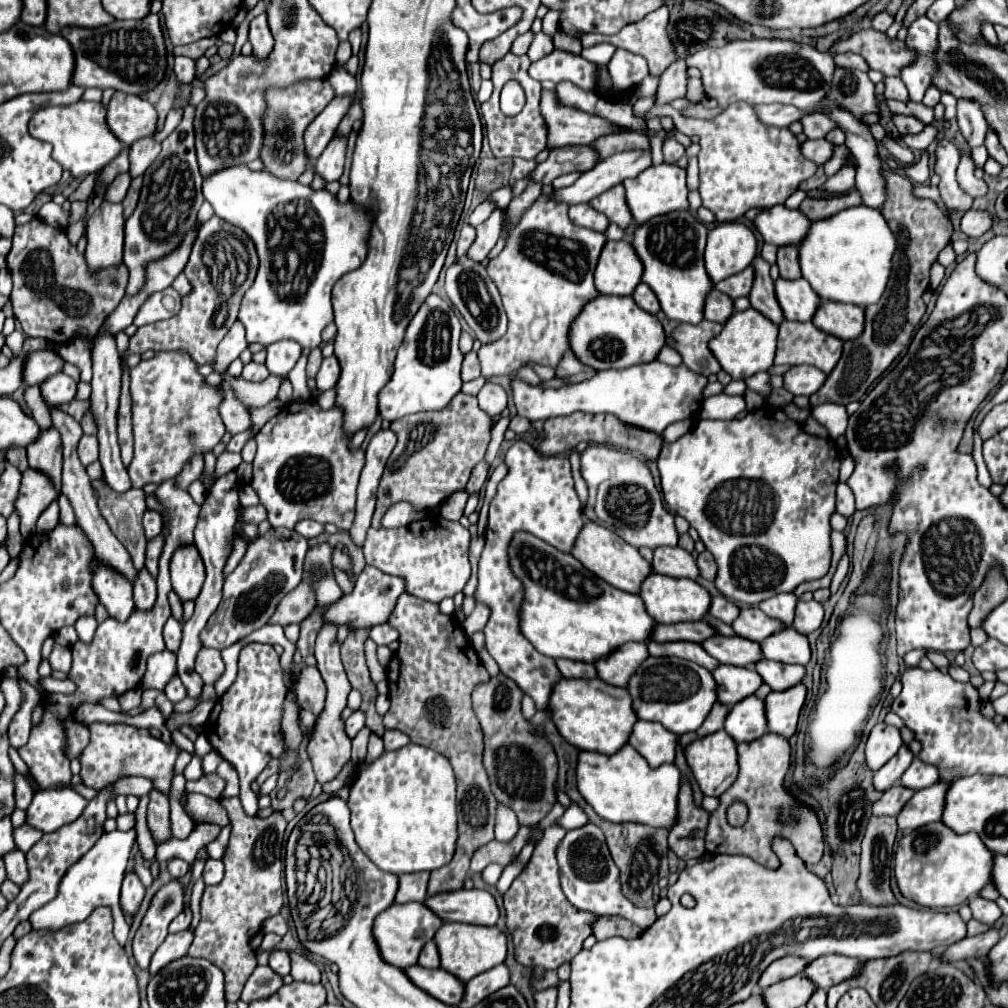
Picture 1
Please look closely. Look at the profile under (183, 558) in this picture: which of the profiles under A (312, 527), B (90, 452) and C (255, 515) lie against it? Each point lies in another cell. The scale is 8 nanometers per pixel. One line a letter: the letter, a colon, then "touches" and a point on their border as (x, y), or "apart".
A: apart
B: apart
C: apart

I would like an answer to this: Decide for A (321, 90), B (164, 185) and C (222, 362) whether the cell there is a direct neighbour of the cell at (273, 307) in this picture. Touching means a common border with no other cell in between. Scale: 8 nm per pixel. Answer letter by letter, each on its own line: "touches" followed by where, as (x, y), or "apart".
A: touches (279, 177)
B: touches (202, 189)
C: touches (244, 330)

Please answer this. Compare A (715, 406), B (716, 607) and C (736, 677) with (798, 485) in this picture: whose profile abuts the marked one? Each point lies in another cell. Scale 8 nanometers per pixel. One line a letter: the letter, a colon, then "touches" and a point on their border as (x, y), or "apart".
A: touches (716, 419)
B: touches (731, 599)
C: apart

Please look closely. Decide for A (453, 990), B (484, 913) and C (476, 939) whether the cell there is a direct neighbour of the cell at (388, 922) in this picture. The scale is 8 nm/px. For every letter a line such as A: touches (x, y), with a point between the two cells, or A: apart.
A: touches (411, 965)
B: touches (433, 912)
C: touches (437, 930)

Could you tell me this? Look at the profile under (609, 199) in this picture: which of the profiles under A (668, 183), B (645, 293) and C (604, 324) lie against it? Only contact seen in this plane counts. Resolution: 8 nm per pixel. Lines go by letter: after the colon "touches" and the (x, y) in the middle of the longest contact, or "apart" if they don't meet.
A: touches (626, 202)
B: apart
C: apart

